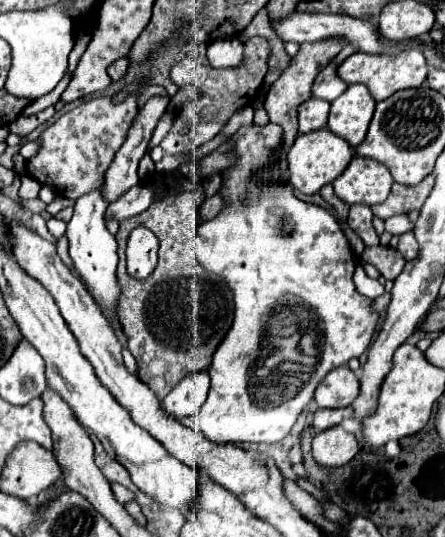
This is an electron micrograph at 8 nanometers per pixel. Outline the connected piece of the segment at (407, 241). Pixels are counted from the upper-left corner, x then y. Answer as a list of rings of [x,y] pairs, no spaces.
[[[409,231],[409,233],[399,235],[397,251],[399,251],[407,261],[411,261],[411,259],[417,255],[417,241],[415,241],[415,237],[413,237],[413,233],[411,233],[411,231]]]

